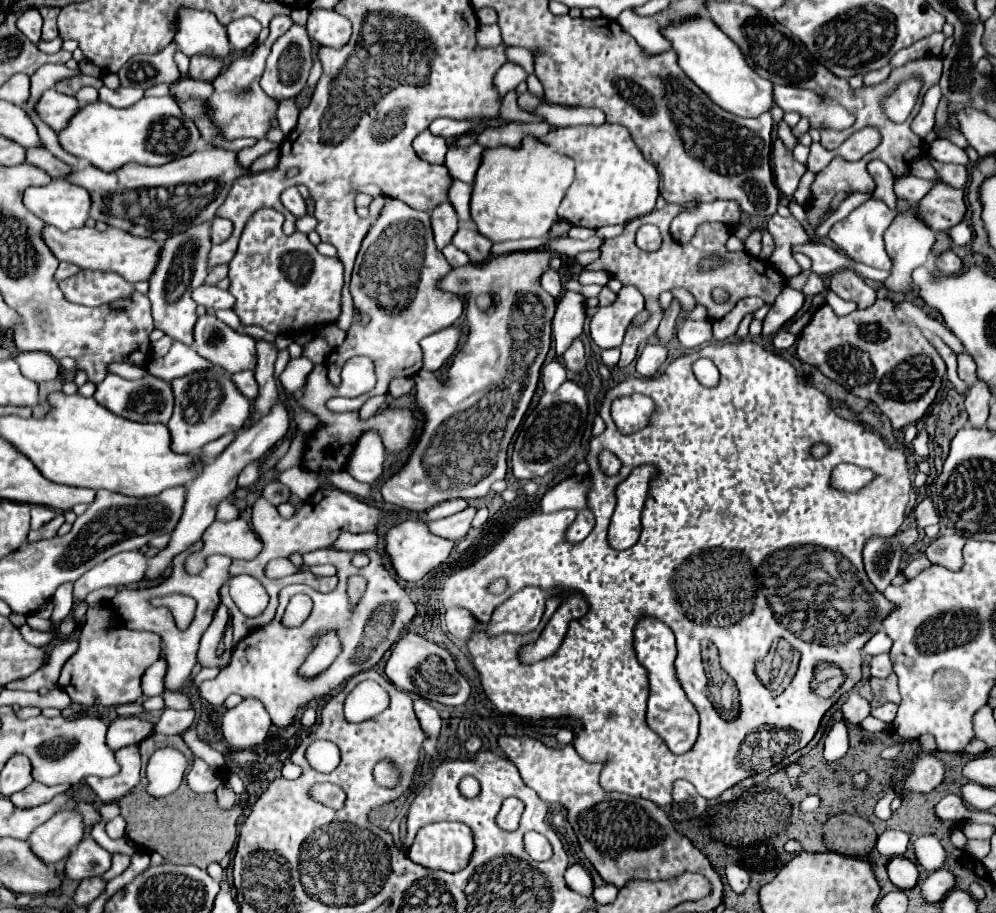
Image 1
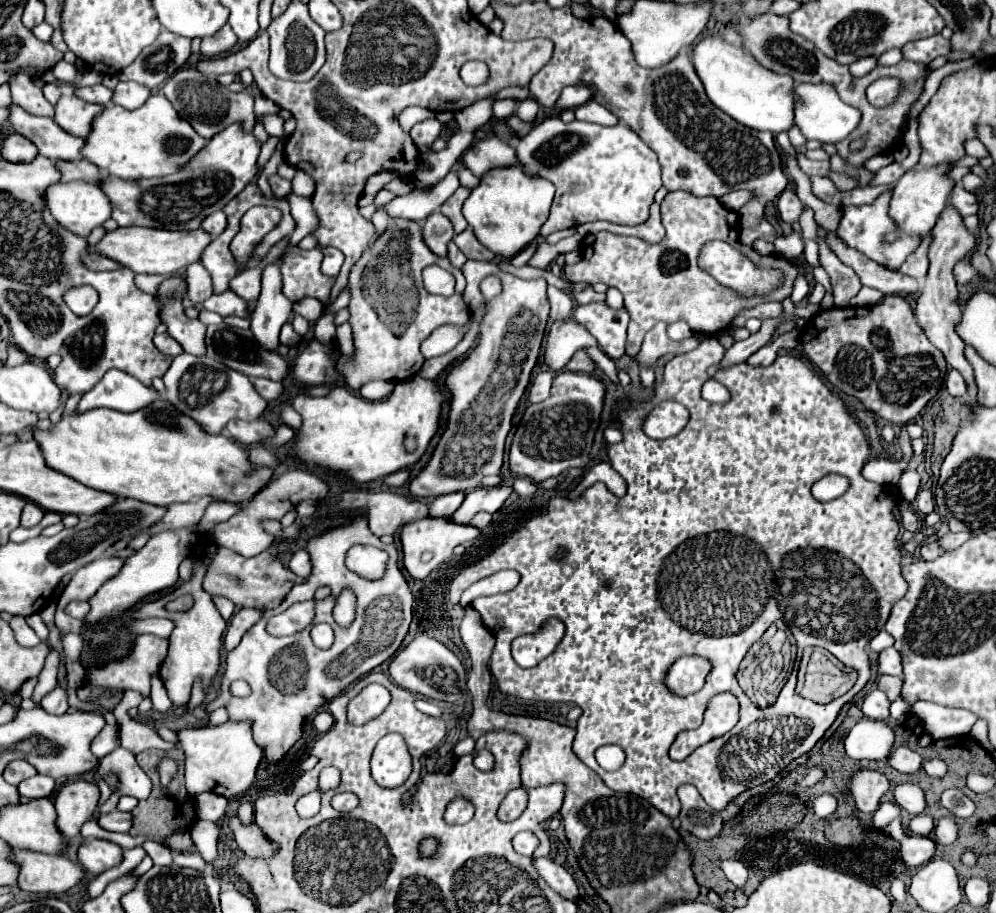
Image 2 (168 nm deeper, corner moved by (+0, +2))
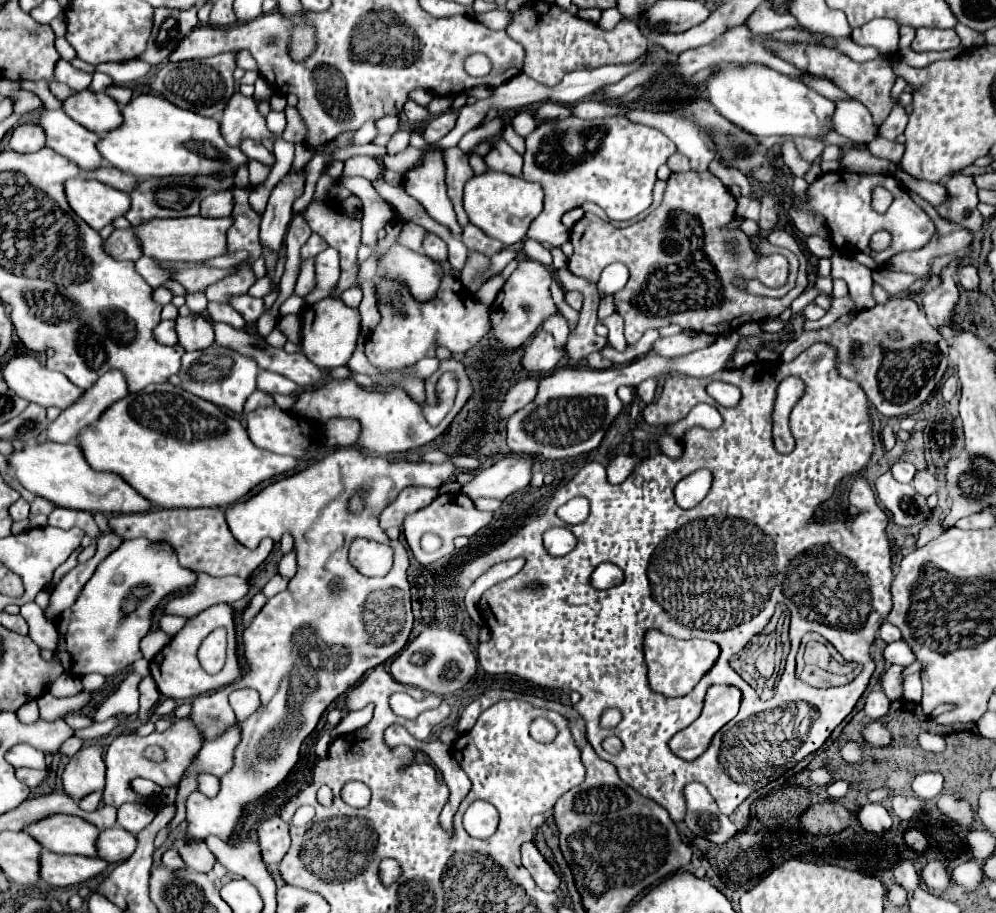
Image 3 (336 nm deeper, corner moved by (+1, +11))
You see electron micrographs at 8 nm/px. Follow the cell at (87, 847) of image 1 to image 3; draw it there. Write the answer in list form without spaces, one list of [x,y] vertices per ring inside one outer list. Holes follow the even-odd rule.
[[[123,827],[105,829],[99,835],[97,849],[99,849],[99,857],[109,861],[109,863],[125,861],[137,849],[137,837],[133,833],[129,833],[129,831],[125,831]]]

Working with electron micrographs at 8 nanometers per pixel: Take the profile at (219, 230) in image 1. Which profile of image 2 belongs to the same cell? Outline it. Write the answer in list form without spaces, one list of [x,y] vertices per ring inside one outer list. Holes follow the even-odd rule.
[[[218,210],[216,214],[210,214],[210,216],[202,222],[202,228],[204,228],[212,238],[220,236],[220,234],[224,232],[224,228],[226,228],[226,214],[224,214],[222,210]]]

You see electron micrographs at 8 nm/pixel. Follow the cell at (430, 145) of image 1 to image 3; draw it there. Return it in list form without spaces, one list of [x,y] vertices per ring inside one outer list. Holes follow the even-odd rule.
[[[407,101],[407,103],[403,105],[403,113],[407,115],[409,123],[421,123],[421,121],[429,119],[429,113],[425,111],[425,107],[417,105],[415,101]]]

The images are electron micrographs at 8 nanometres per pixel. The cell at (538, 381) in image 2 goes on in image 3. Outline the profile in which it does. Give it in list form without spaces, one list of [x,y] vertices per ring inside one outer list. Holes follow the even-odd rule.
[[[527,377],[527,379],[511,385],[511,389],[507,391],[507,395],[501,399],[499,419],[507,421],[513,413],[517,413],[519,409],[523,409],[527,403],[531,403],[533,397],[535,397],[537,385],[539,385],[539,381],[533,379],[533,377]]]

